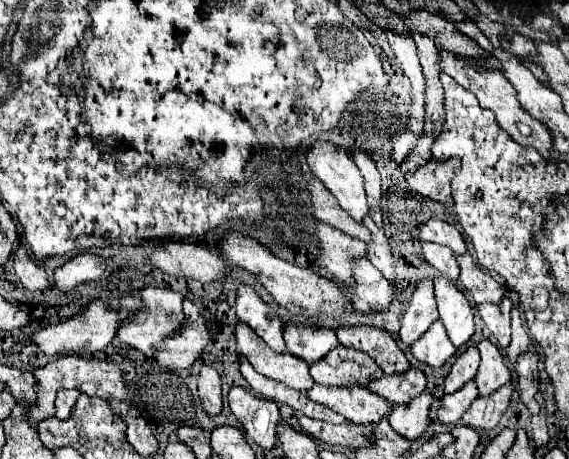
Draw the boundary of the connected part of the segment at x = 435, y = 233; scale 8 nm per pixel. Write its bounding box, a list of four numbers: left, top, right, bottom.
[419,220,465,254]

